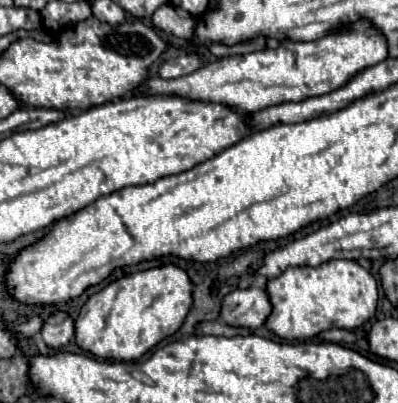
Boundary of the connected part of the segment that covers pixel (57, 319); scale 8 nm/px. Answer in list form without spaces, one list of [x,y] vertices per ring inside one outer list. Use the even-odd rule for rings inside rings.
[[[63,311],[53,313],[45,321],[45,325],[41,329],[41,337],[43,337],[45,345],[51,349],[59,349],[59,347],[67,345],[73,337],[73,319],[67,317]]]

